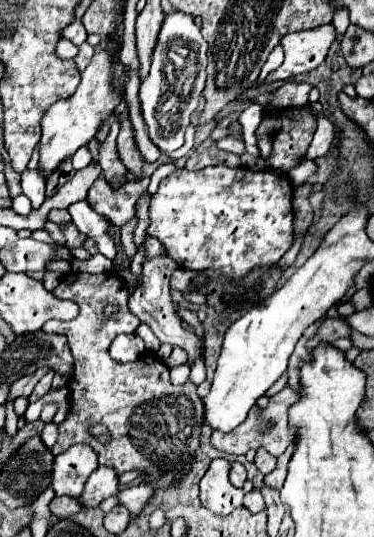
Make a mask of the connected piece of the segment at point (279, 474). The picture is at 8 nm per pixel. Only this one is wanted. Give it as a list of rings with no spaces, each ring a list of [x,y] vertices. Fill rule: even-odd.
[[[291,443],[283,455],[277,457],[277,467],[263,479],[263,483],[271,489],[281,489],[283,487],[283,481],[287,477],[287,465],[289,465],[289,459],[293,455],[293,449],[295,449],[295,443]]]

